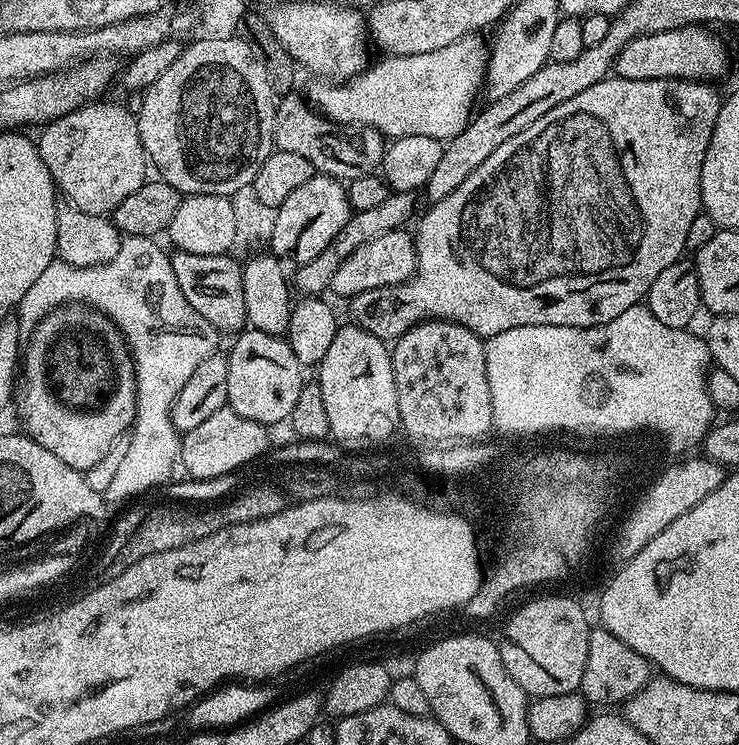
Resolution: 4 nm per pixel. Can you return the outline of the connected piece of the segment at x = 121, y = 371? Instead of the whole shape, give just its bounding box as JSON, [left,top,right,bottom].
[18,305,136,470]

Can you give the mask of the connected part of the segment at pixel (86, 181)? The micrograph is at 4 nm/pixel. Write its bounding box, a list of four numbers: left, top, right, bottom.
[38,103,150,216]

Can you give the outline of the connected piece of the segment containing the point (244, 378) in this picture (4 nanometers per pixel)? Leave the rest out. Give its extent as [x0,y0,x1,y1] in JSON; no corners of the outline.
[227,328,305,426]

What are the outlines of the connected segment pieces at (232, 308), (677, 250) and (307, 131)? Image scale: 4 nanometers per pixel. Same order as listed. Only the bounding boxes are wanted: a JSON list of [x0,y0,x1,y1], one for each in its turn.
[[170,250,247,334],[351,74,722,342],[272,94,386,182]]

